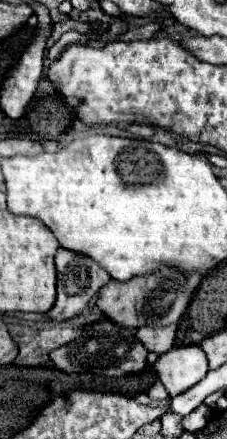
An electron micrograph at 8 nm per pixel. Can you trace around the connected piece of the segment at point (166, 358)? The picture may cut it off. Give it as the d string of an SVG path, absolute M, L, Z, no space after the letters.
M184 346L162 354L150 368L158 374L170 398L174 398L196 386L206 376L208 360L198 346Z

